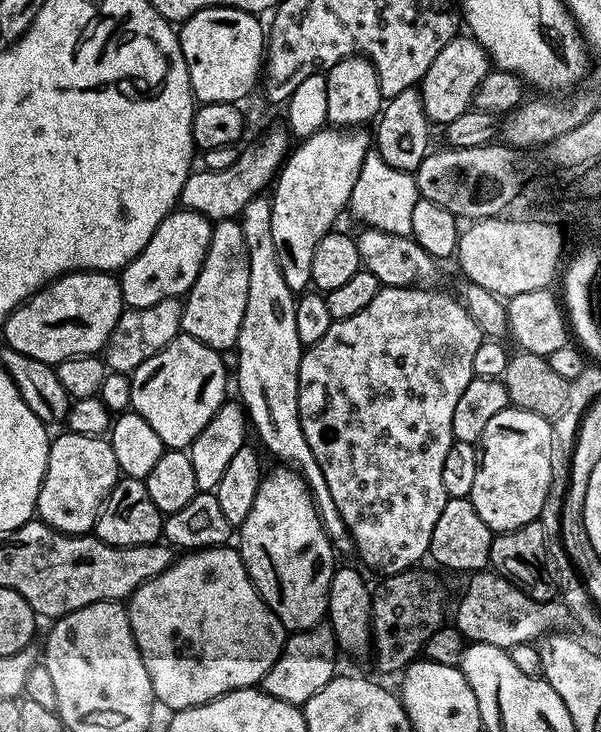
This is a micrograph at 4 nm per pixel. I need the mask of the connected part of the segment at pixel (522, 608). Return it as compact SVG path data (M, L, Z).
M481 570L469 580L472 581L469 582L464 597L456 604L456 620L454 620L454 627L459 630L465 641L489 644L510 650L519 644L531 644L539 641L553 632L567 633L573 627L571 614L559 599L535 600L530 598L523 588L516 587L511 580L504 579L503 576L492 570Z

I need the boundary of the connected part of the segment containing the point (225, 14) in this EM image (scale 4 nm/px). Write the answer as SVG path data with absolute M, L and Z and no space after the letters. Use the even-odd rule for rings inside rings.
M203 8L179 25L182 54L188 60L190 86L200 102L243 101L244 92L262 76L262 28L255 15L237 8Z

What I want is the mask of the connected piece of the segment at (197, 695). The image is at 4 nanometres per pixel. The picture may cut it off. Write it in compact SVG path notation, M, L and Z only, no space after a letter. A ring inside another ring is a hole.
M235 547L202 548L189 551L187 554L181 556L184 556L181 560L180 557L173 559L172 565L165 572L158 574L154 578L150 578L142 586L138 586L136 593L129 596L126 601L132 633L136 639L138 650L142 654L142 662L146 666L146 674L150 674L152 695L159 703L161 700L168 707L168 710L193 708L239 688L250 688L259 685L270 670L270 666L274 666L274 662L280 657L280 651L284 648L286 639L286 629L283 622L268 609L266 602L258 594L258 590L246 570L246 566L242 562L239 551Z

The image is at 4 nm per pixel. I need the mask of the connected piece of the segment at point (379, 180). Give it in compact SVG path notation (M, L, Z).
M370 150L363 160L358 179L354 182L349 200L349 211L365 227L382 230L384 233L409 236L412 232L411 215L420 199L415 175L406 171L394 170L386 165L374 150Z

